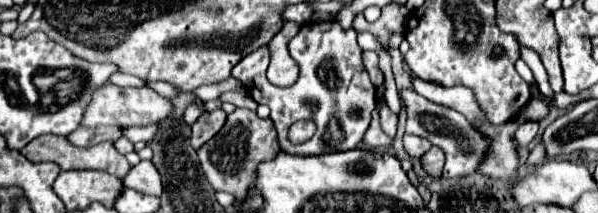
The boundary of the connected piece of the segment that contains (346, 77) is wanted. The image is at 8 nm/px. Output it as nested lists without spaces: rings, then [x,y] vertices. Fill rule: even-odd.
[[[337,21],[319,25],[307,23],[289,41],[289,53],[299,65],[299,79],[291,87],[277,87],[265,77],[270,62],[267,47],[261,47],[255,53],[243,57],[243,61],[239,61],[239,65],[235,65],[231,73],[245,85],[245,89],[257,103],[263,103],[271,109],[271,119],[279,133],[281,149],[299,155],[311,155],[359,147],[377,103],[375,87],[369,81],[369,75],[361,63],[361,47],[357,45],[357,33],[353,29],[343,29]],[[353,113],[357,113],[359,117],[353,117]],[[301,119],[317,119],[319,125],[309,141],[295,145],[287,139],[287,131],[295,121]]]

